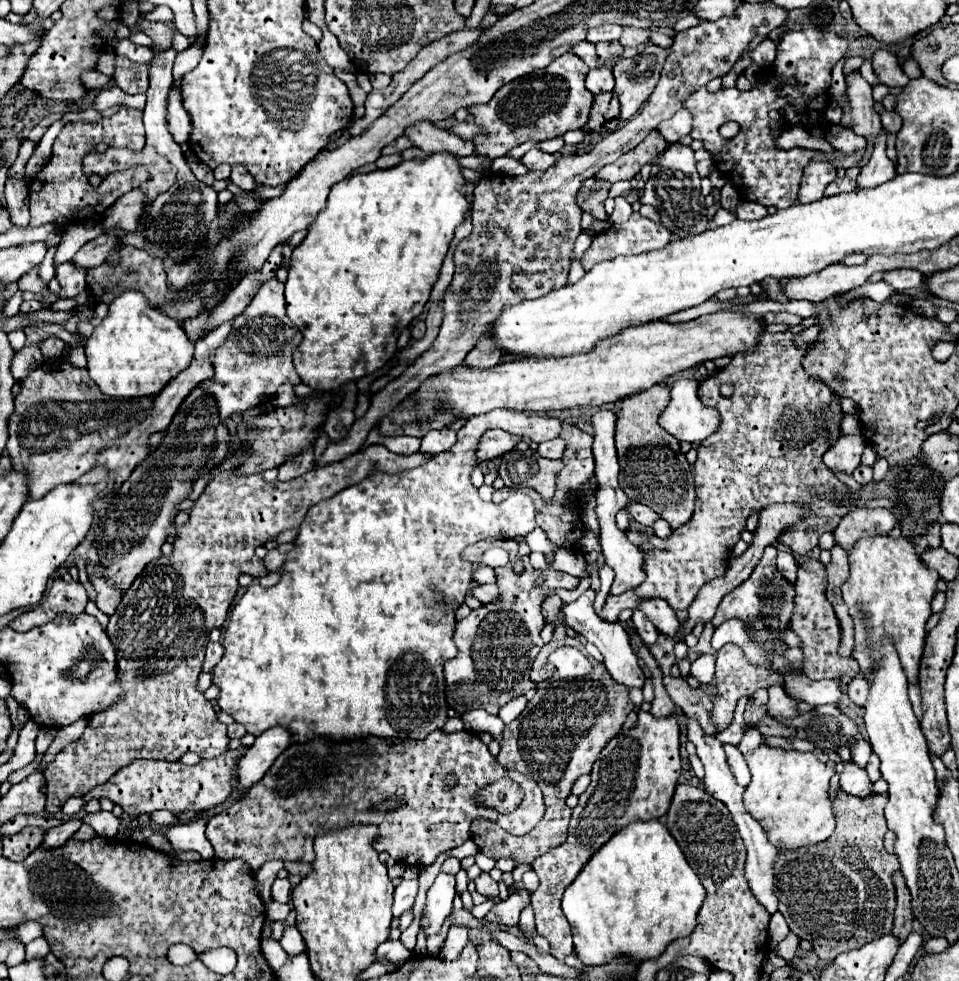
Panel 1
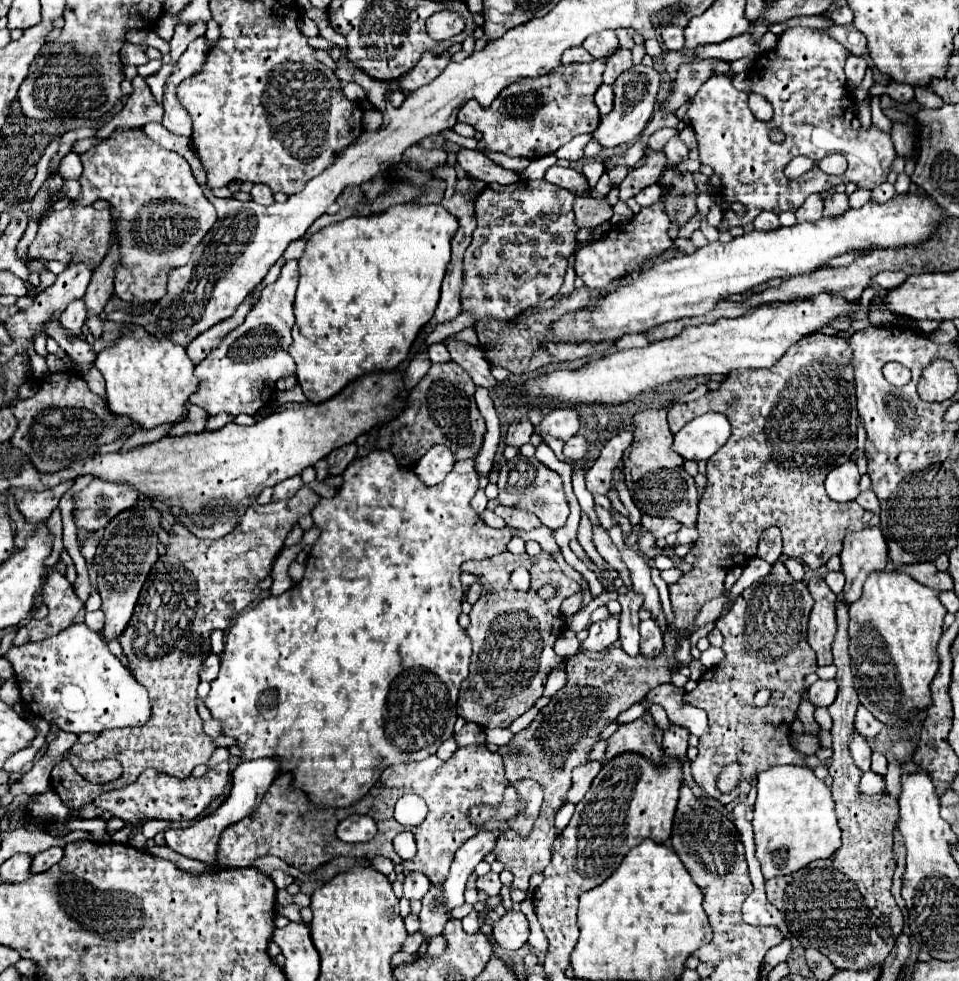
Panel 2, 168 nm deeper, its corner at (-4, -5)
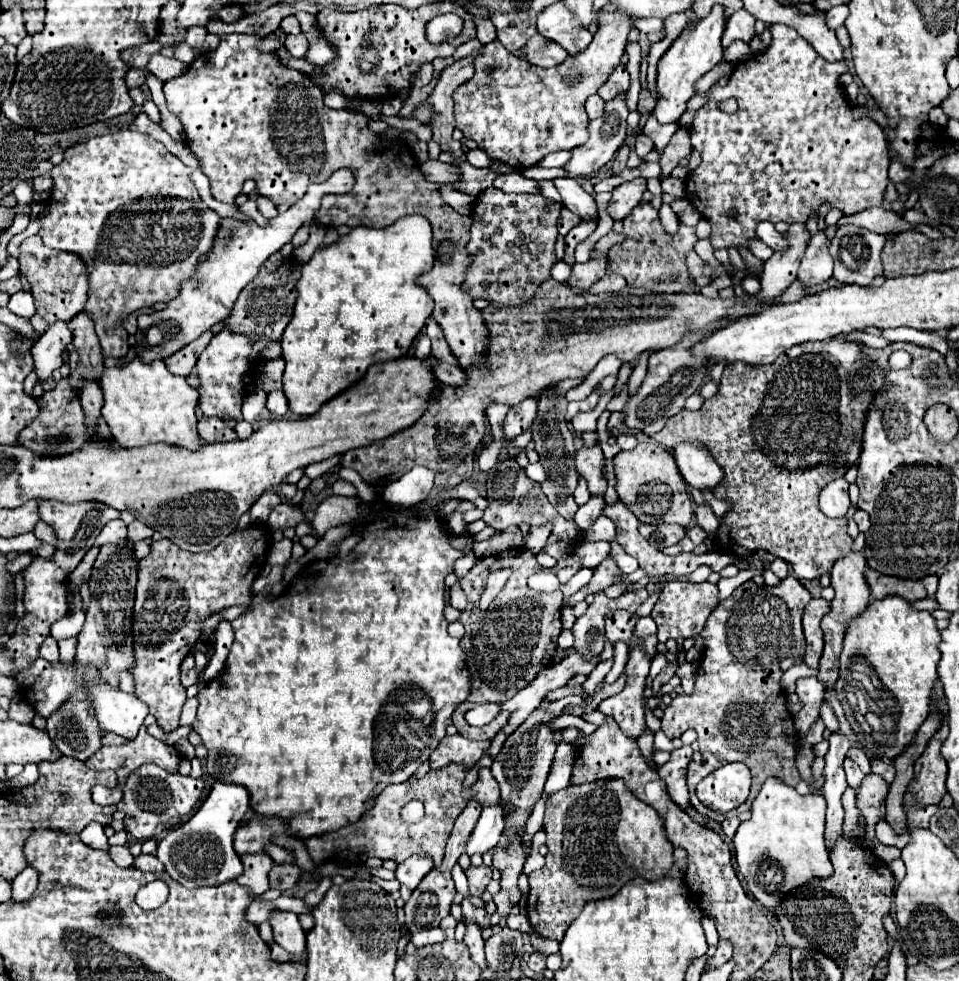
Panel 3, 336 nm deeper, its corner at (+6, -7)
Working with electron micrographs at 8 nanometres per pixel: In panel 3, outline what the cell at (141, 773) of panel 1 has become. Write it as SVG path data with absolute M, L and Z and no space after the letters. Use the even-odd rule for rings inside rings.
M143 765L131 773L123 785L123 799L117 809L125 811L125 827L137 841L161 837L167 831L183 825L193 809L199 805L203 793L203 779L183 777L181 773L169 773L157 765Z

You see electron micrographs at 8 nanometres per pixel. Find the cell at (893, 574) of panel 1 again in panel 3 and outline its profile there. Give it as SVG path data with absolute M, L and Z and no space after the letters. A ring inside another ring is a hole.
M885 597L873 601L863 615L851 621L845 633L845 645L841 653L839 681L835 683L837 699L845 711L845 717L859 737L859 741L869 749L871 757L895 759L913 741L921 723L931 711L931 691L937 681L939 645L941 633L935 627L935 619L929 611L915 611L901 597Z

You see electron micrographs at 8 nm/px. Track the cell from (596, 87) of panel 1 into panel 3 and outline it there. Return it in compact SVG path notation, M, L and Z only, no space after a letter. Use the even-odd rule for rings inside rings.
M591 95L587 99L587 105L585 105L585 111L589 115L589 119L597 119L603 115L603 107L605 107L605 101L599 97L599 95Z

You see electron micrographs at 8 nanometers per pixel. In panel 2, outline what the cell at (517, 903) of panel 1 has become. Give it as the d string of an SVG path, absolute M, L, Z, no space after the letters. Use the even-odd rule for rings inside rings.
M507 911L497 923L493 923L493 939L503 949L519 949L529 937L529 925L521 911Z

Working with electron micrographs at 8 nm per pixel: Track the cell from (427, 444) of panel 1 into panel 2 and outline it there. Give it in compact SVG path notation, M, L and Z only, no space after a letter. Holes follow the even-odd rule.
M433 445L413 467L425 485L437 485L453 469L453 451L447 445Z

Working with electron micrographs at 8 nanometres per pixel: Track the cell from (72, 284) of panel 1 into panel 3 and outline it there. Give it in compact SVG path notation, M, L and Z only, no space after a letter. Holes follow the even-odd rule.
M53 323L43 337L33 345L31 357L35 363L35 373L39 383L47 381L53 371L57 371L63 365L63 353L67 351L67 345L71 343L71 331L67 323Z

